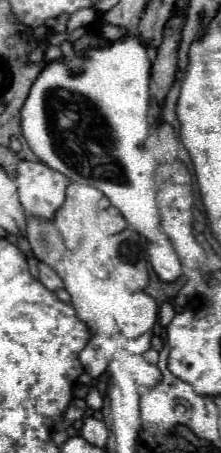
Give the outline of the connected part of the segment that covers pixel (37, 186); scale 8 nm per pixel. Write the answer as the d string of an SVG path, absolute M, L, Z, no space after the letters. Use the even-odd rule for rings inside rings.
M22 160L18 164L18 196L26 210L42 216L44 220L52 220L54 212L64 202L64 192L70 180L60 172L54 172L42 162Z

